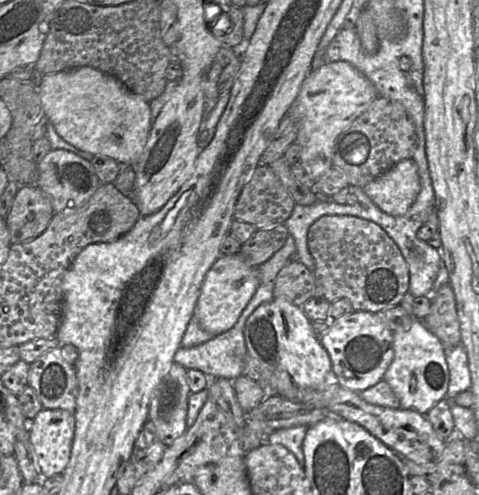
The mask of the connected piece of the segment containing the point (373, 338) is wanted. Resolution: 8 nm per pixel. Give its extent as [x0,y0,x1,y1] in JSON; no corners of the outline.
[320,311,393,393]

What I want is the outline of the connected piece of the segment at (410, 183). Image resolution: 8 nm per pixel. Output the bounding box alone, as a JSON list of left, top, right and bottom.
[363,158,420,216]

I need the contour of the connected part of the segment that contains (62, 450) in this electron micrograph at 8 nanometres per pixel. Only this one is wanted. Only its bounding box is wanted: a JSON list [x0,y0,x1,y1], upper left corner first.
[29,408,74,478]

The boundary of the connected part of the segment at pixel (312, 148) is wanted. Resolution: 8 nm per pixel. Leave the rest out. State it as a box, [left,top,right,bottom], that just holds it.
[287,61,377,181]

